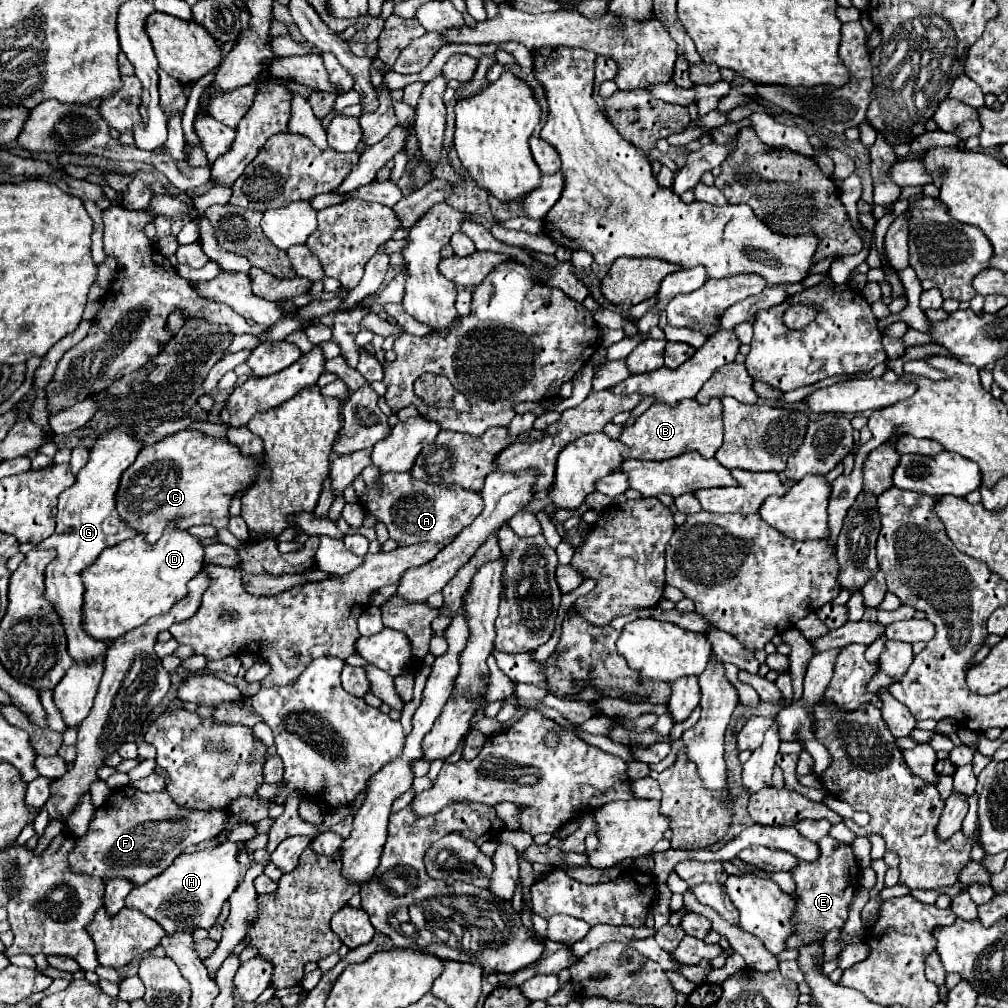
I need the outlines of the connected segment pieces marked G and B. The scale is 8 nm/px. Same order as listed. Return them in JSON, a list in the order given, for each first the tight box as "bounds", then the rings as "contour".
[{"bounds":[36,428,142,664],"contour":[[[116,428],[100,436],[94,448],[90,450],[88,464],[76,476],[76,482],[58,498],[58,524],[54,534],[36,544],[36,548],[40,550],[56,550],[56,558],[48,564],[44,574],[44,598],[52,602],[54,612],[60,616],[60,622],[64,624],[68,636],[68,654],[76,664],[92,664],[104,654],[106,648],[104,642],[90,638],[82,630],[84,586],[80,574],[100,556],[104,548],[120,544],[122,540],[128,540],[136,534],[130,528],[126,528],[126,524],[120,520],[114,506],[114,494],[118,490],[122,472],[136,460],[140,448],[142,444],[132,438],[128,428]]]},{"bounds":[620,400,722,460],"contour":[[[682,400],[670,408],[666,404],[652,404],[632,426],[628,426],[620,442],[630,448],[630,458],[638,460],[666,460],[684,452],[698,450],[702,456],[712,458],[722,446],[722,406],[720,400],[710,400],[706,406],[696,400]]]}]

